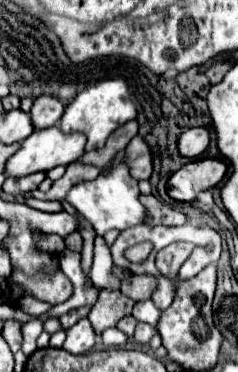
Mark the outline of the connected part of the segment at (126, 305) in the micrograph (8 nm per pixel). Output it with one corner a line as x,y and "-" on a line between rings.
99,291
99,299
89,313
89,321
97,335
101,335
109,327
117,327
117,321
129,315
133,309
133,301
125,297
121,291

